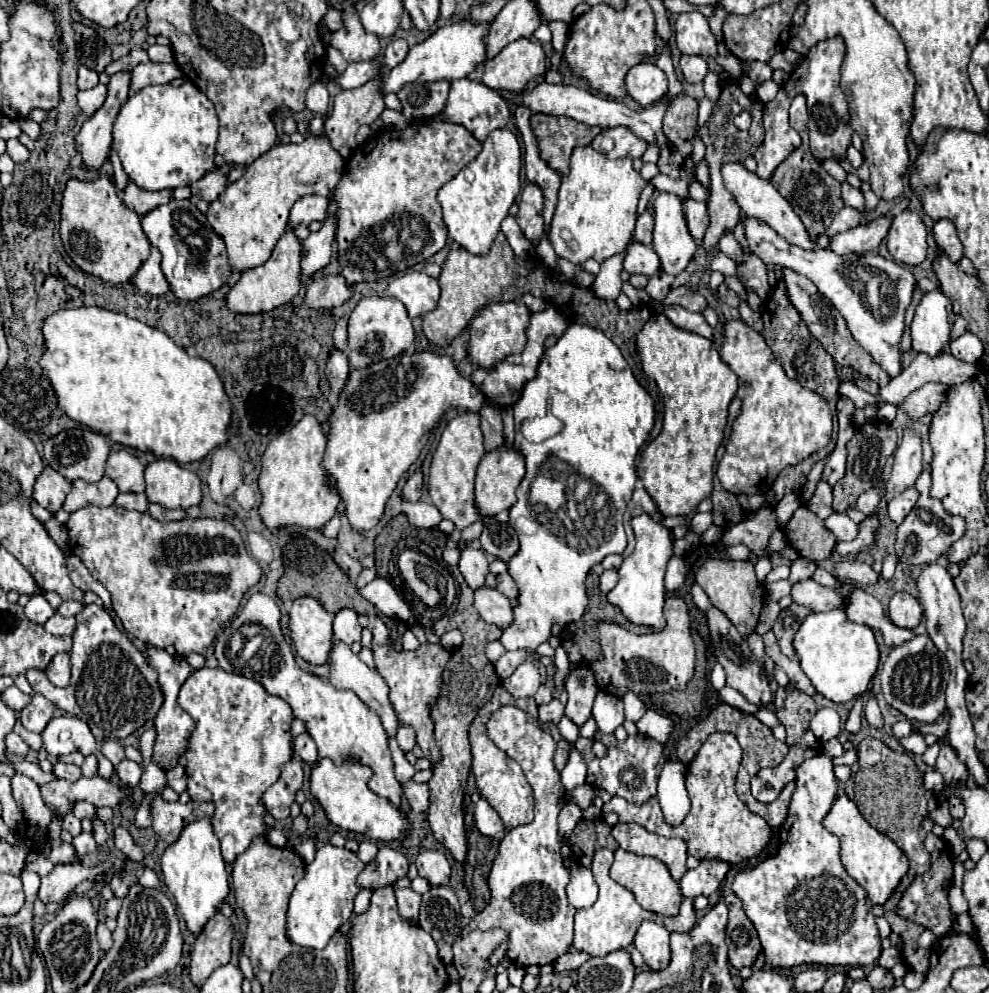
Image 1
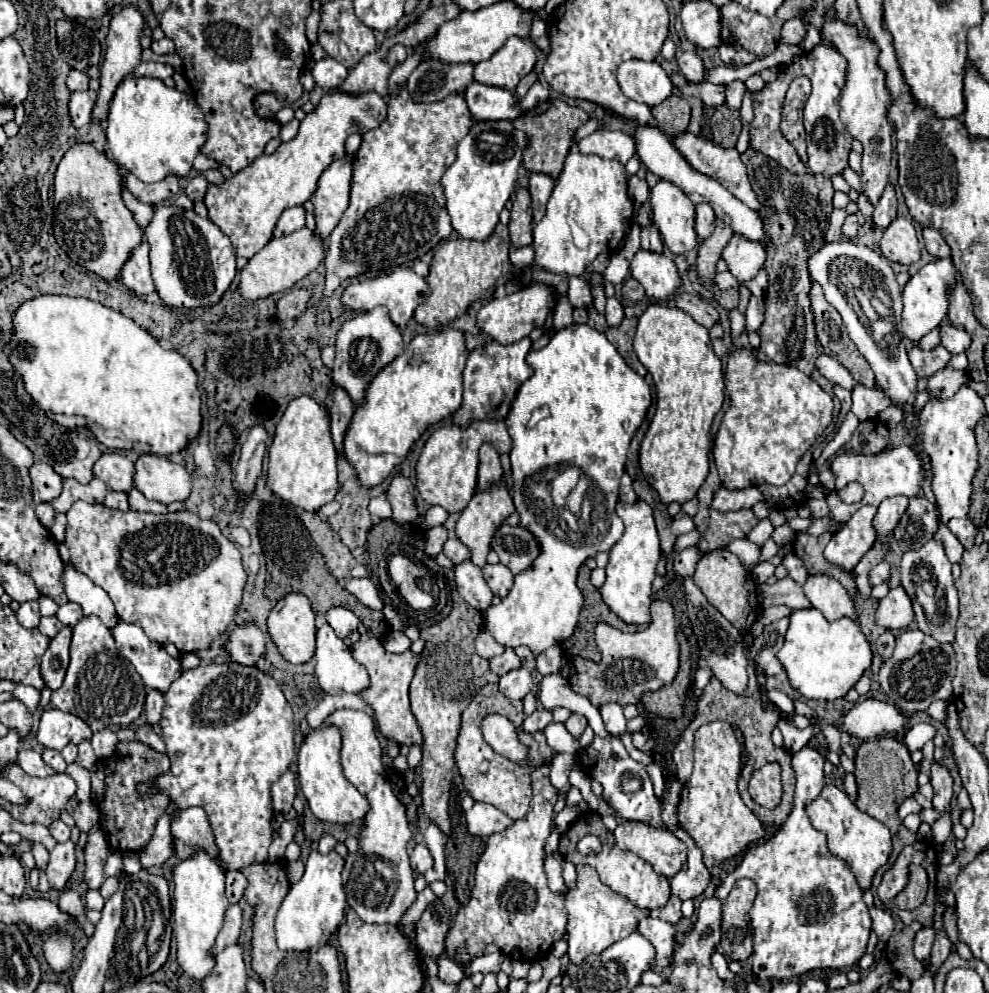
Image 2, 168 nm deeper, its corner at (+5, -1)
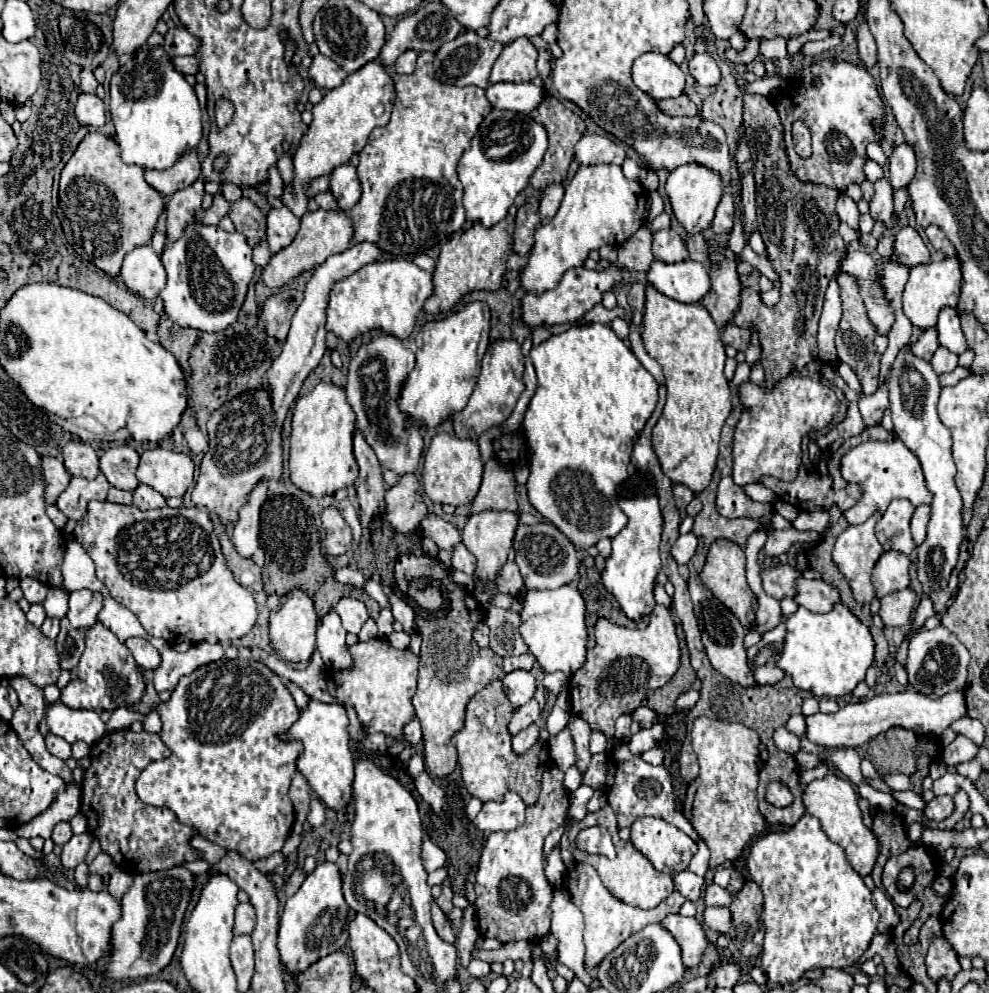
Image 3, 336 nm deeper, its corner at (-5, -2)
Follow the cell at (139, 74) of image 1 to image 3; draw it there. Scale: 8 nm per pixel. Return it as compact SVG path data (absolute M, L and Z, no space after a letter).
M174 57L174 65L184 75L196 75L198 73L196 57Z

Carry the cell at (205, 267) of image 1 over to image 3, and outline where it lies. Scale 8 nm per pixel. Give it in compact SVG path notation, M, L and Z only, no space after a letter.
M204 223L188 225L178 241L166 245L162 263L168 273L168 283L160 299L166 317L174 325L216 333L238 319L256 269L252 263L252 249L242 233L226 233L220 227Z

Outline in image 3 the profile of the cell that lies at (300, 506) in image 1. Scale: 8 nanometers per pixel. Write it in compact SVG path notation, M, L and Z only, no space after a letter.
M318 383L308 395L298 397L290 433L290 481L302 491L320 497L354 485L358 465L352 453L352 437L356 433L356 413L346 401L342 387L334 383Z

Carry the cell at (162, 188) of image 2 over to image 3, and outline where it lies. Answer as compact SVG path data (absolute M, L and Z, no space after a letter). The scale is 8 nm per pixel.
M198 151L184 153L184 157L180 157L180 161L176 161L176 165L168 169L162 169L162 171L148 169L144 175L148 185L152 185L156 191L160 191L168 199L176 191L190 187L200 177Z

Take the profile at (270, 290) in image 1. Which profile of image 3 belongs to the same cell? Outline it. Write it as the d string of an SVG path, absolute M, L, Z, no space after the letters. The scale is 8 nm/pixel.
M326 209L308 211L300 219L300 231L298 231L296 239L288 247L284 247L276 255L272 255L270 263L264 267L262 281L268 287L288 285L302 271L312 269L316 265L322 265L330 255L342 253L344 249L348 249L350 241L352 241L352 217L348 217L346 211L342 211L342 209L334 209L334 211L326 211Z

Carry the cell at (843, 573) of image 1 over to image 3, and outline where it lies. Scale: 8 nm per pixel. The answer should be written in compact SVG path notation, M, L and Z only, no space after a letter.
M884 551L872 569L876 597L910 587L910 557L900 551Z

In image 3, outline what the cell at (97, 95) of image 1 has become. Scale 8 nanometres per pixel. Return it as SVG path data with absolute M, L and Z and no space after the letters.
M82 93L78 97L74 113L82 125L90 125L90 127L102 127L104 125L104 103L96 95Z

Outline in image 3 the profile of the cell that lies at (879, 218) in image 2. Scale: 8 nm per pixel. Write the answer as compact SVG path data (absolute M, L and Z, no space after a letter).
M908 143L896 145L892 155L890 155L888 169L890 169L890 183L892 183L892 187L894 189L906 187L912 181L914 173L916 173L914 149Z

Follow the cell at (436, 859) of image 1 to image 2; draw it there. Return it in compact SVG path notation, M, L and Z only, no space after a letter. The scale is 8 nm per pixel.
M416 844L414 846L414 850L410 854L410 862L412 862L414 872L420 872L420 874L424 874L426 870L430 870L432 864L434 864L434 860L430 856L430 850L424 844Z

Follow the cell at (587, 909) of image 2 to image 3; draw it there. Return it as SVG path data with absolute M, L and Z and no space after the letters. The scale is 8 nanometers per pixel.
M576 863L572 869L564 875L564 889L574 901L574 905L580 907L586 919L586 931L584 931L584 943L586 943L586 967L596 967L610 951L614 951L622 941L626 941L632 933L644 929L648 923L658 923L670 913L678 913L680 905L686 901L678 891L674 891L670 897L666 897L658 907L654 909L638 909L632 905L622 903L620 899L612 897L610 891L602 885L598 873L594 867L586 863Z

